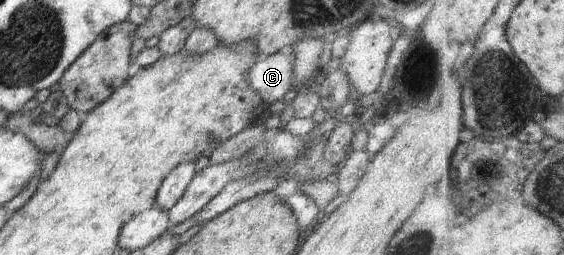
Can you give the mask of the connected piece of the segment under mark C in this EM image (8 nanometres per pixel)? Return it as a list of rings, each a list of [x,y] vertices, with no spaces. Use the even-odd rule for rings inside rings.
[[[294,53],[263,56],[247,74],[250,86],[266,105],[285,100],[293,95]]]

